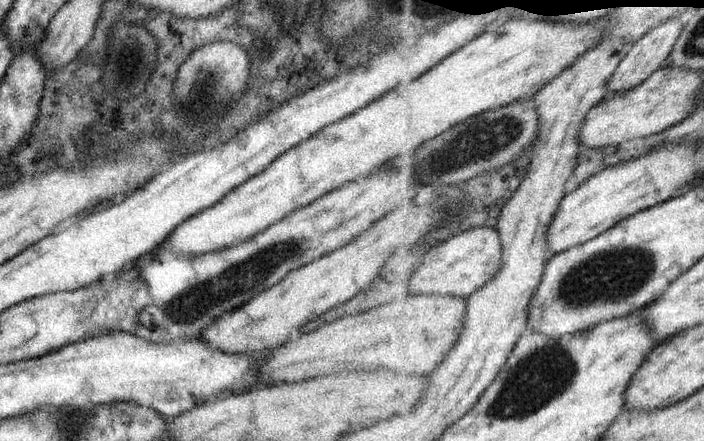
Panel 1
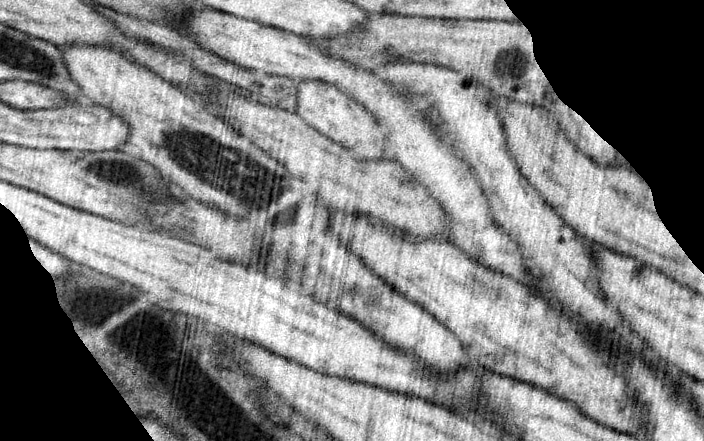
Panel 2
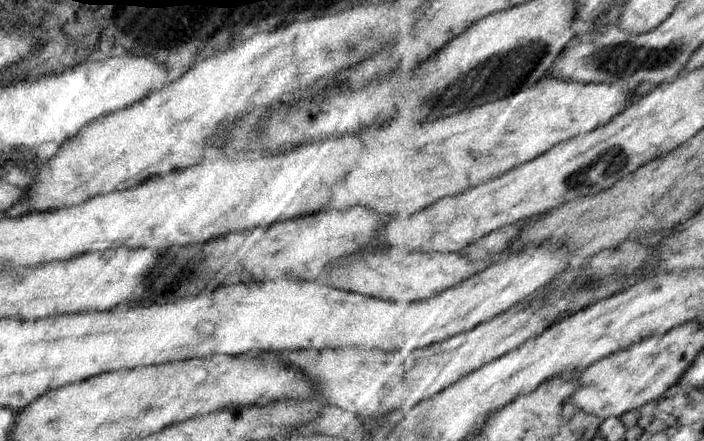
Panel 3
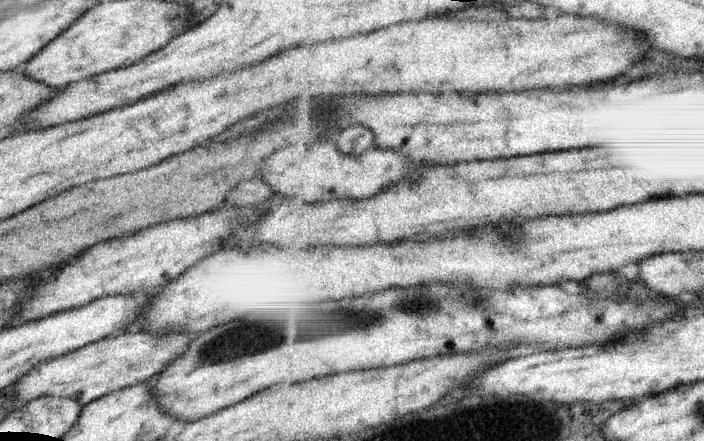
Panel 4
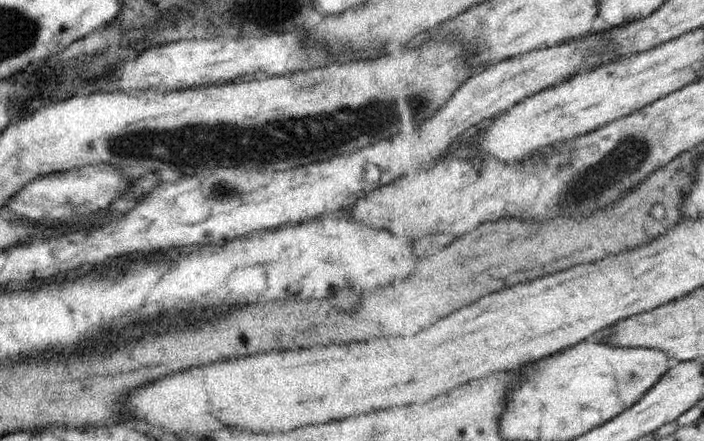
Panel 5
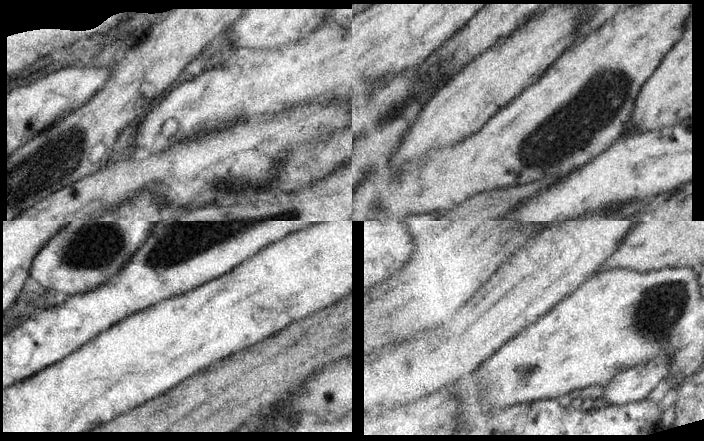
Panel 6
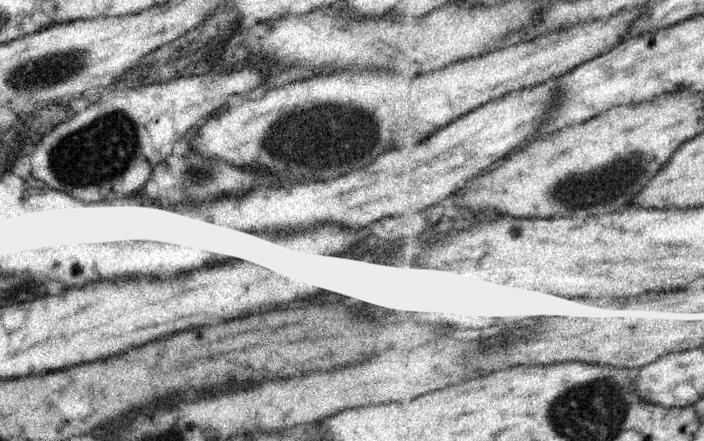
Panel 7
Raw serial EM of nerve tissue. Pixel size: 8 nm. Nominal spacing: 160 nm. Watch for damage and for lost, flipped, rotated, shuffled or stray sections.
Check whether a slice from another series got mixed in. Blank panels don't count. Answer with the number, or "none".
none

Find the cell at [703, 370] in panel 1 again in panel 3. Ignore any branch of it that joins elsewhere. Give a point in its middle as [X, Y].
[642, 374]

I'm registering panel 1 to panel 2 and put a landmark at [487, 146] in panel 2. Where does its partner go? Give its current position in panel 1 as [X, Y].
[328, 377]

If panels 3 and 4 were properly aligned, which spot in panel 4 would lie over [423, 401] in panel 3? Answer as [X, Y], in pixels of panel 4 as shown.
[294, 41]

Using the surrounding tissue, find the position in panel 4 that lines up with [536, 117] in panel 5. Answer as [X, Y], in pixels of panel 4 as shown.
[153, 307]

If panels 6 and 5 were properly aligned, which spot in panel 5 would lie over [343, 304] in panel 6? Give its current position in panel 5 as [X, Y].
[313, 302]

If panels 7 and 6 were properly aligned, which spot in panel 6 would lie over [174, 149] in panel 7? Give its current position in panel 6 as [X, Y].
[170, 220]

